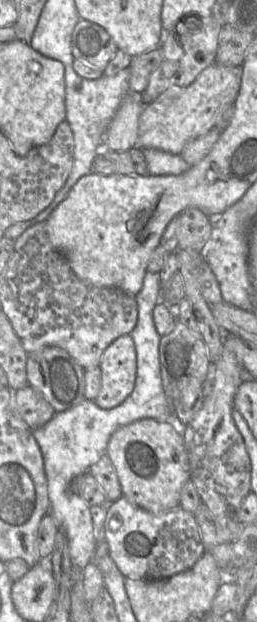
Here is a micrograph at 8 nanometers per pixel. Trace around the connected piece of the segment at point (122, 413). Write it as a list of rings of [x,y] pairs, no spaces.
[[[147,271],[143,286],[135,296],[138,304],[138,321],[130,334],[137,353],[137,377],[134,390],[129,397],[120,405],[109,409],[103,409],[94,401],[85,398],[73,408],[55,412],[44,426],[33,430],[44,460],[51,504],[50,513],[67,538],[72,564],[81,571],[92,562],[97,540],[91,506],[84,498],[69,489],[71,480],[89,471],[103,455],[107,455],[109,440],[119,428],[144,418],[170,421],[175,415],[162,384],[159,359],[161,335],[154,322],[154,308],[161,300],[161,289],[159,273]]]

